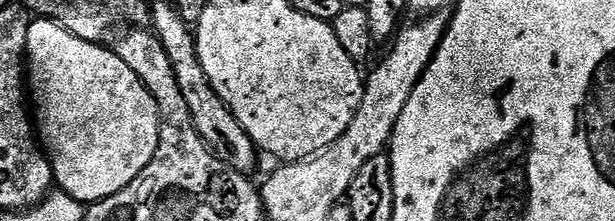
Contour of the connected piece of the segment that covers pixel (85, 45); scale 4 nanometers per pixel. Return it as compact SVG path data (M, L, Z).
M47 19L33 20L26 39L26 85L30 90L31 104L34 106L34 125L38 130L38 140L44 152L48 155L48 161L52 164L52 176L55 184L63 192L70 194L73 199L81 203L95 203L122 191L154 160L154 151L160 142L158 107L154 103L150 91L146 91L146 87L138 79L138 75L134 75L134 71L130 71L130 67L126 67L126 63L122 63L122 59L116 52L111 48L103 49L104 47L103 44L95 41L78 39L78 35L66 31L66 27L62 27L56 21Z

